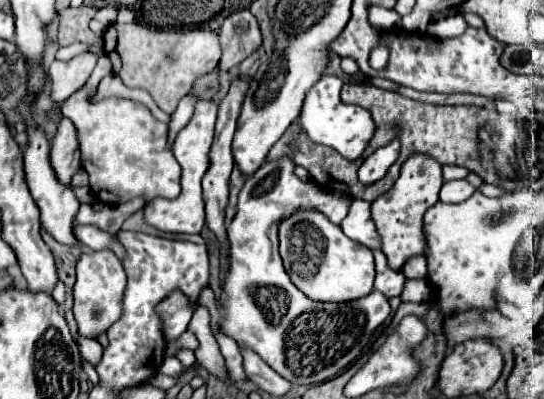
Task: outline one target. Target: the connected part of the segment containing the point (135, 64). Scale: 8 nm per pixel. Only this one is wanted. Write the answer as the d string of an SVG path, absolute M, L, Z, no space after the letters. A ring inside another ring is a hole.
M114 23L108 27L106 37L116 35L114 53L114 73L124 81L126 87L146 89L156 105L174 113L178 101L188 93L196 77L210 73L222 55L220 37L210 29L188 29L188 31L156 31L142 23ZM174 55L174 59L166 59Z

